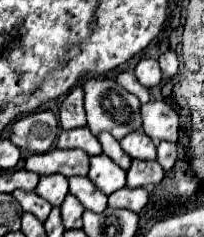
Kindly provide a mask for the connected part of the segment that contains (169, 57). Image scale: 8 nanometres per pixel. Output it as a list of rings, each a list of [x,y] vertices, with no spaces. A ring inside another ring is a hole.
[[[167,51],[159,57],[159,65],[161,65],[161,71],[165,77],[173,77],[179,69],[179,59],[177,59],[177,53],[175,51]]]

